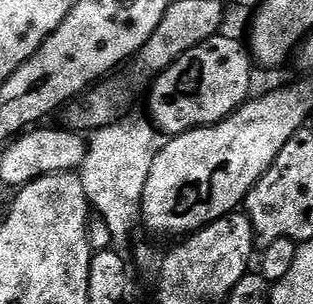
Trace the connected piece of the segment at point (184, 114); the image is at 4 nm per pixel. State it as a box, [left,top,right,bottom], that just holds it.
[148,33,254,136]

